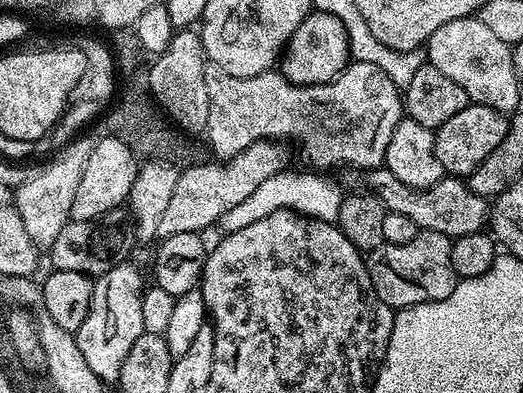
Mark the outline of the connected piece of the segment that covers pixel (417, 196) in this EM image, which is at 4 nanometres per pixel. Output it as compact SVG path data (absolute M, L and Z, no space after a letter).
M386 166L368 170L364 173L364 186L385 204L388 213L407 216L419 229L441 232L452 238L478 233L488 221L489 206L486 199L477 196L467 184L454 176L445 176L427 190L415 190L393 176Z

